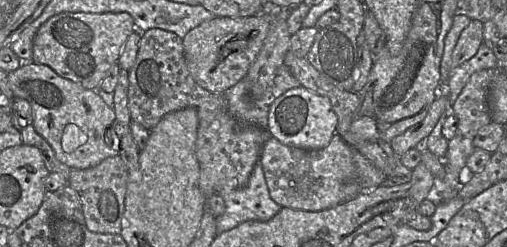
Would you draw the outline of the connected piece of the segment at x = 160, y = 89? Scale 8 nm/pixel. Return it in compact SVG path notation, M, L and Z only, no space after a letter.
M162 29L147 30L141 36L135 63L129 70L128 108L131 120L151 130L166 114L188 107L197 110L201 127L208 125L219 111L227 109L224 94L210 92L194 81L186 66L183 43L179 36Z

